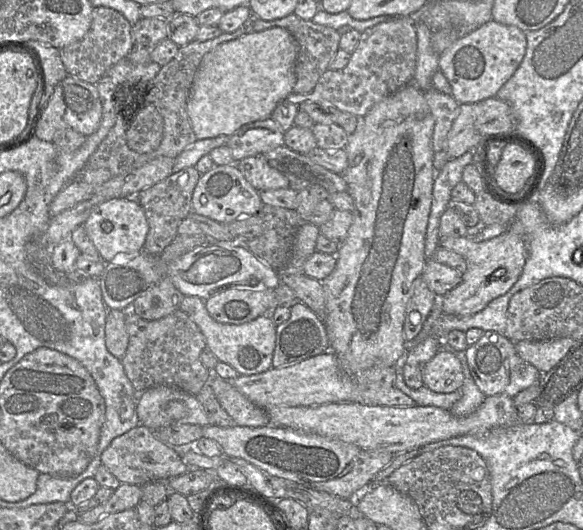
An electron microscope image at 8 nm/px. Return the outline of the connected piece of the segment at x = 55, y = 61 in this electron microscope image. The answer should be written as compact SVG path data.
M32 42L32 44L30 47L42 65L45 78L45 95L47 101L49 101L56 85L61 82L68 73L62 63L59 49L41 42Z

